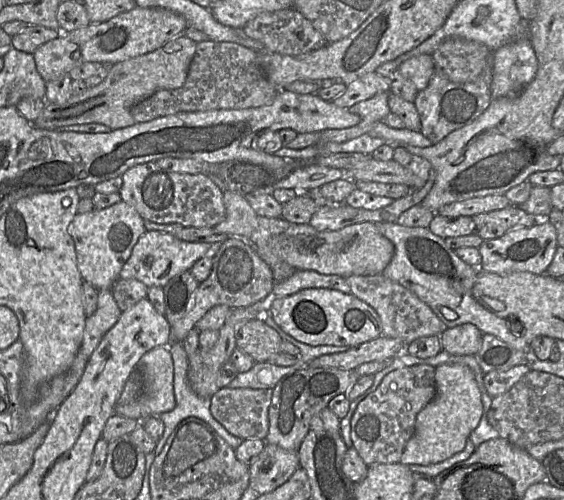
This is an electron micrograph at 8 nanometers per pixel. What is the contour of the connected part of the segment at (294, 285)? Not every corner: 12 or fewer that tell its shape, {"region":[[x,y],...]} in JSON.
{"region":[[297,270],[275,283],[271,297],[308,288],[352,294],[345,278]]}

